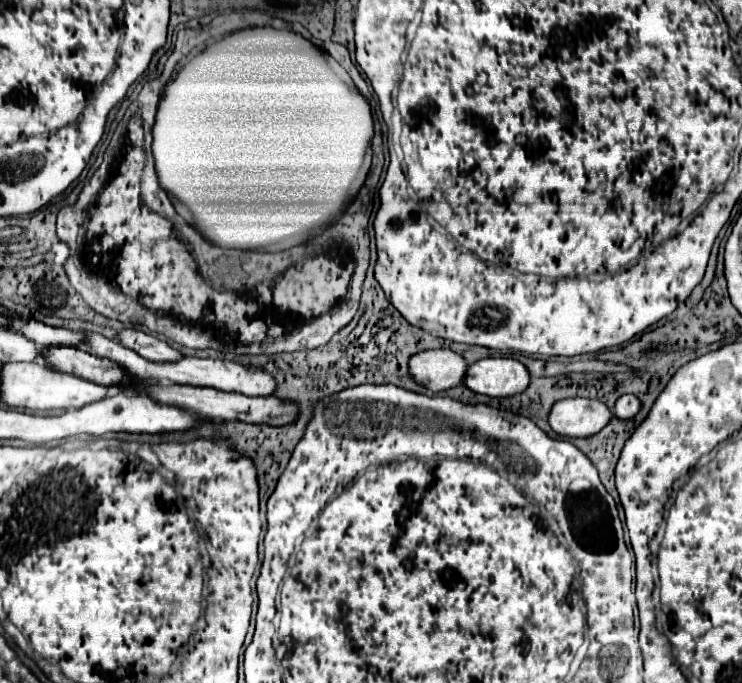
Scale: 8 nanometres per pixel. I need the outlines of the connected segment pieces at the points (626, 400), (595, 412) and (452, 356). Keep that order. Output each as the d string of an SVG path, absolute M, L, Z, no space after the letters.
M624 394L614 404L614 416L616 418L632 418L640 410L640 400L632 394Z
M568 398L568 400L558 400L552 406L548 422L550 428L560 436L588 438L600 432L610 418L612 412L600 400Z
M448 348L424 350L410 358L410 374L432 392L444 392L462 384L466 372L466 358Z

